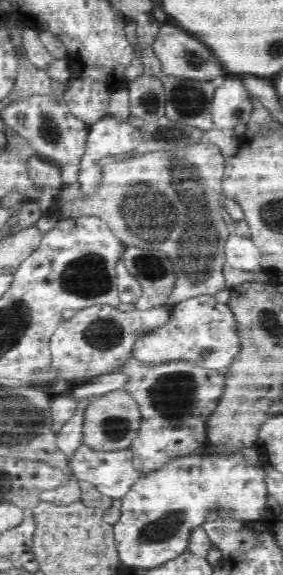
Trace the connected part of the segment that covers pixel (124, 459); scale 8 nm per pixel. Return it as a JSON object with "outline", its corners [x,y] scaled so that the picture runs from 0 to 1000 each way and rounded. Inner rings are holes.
{"outline":[[[290,770],[261,790],[240,797],[247,817],[279,837],[322,838],[367,863],[396,868],[428,868],[431,863],[459,856],[459,849],[495,835],[498,823],[466,807],[466,790],[459,781],[431,781],[396,786],[332,783]]]}

